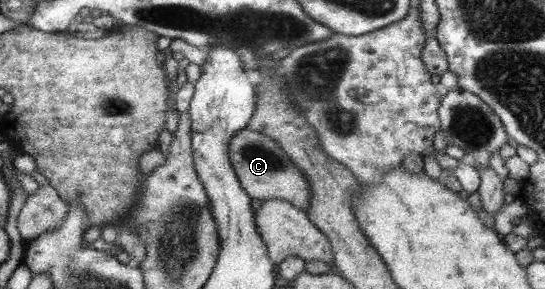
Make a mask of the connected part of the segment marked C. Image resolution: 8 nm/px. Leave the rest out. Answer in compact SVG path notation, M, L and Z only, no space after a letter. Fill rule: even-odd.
M244 128L232 136L227 152L231 168L250 199L258 199L261 202L271 199L287 200L287 203L294 204L296 208L307 209L310 199L309 184L299 167L283 154L283 150L278 147L275 140Z

